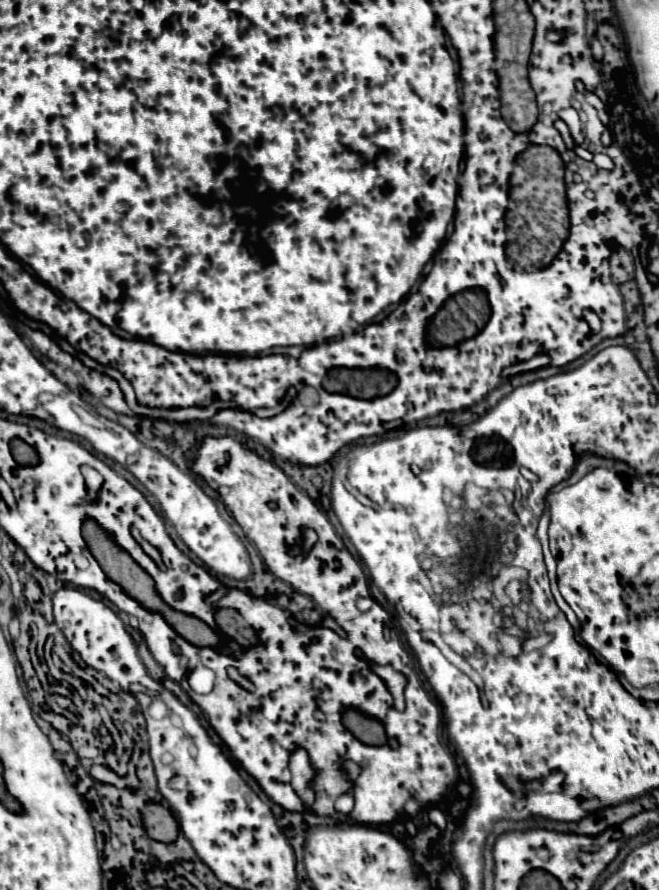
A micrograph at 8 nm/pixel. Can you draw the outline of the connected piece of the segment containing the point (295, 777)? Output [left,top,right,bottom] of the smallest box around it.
[289,747,314,809]

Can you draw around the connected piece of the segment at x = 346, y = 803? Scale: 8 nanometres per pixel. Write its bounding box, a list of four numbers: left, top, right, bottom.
[336,791,354,815]

